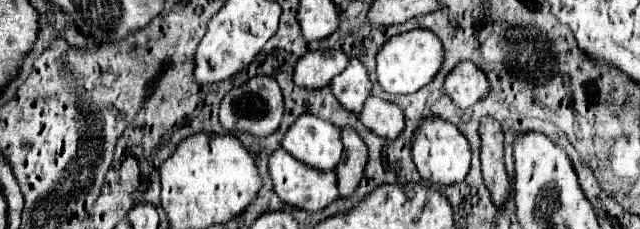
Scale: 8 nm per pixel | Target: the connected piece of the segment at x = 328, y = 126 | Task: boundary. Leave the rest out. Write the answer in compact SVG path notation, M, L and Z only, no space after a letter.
M303 114L285 134L283 148L307 166L335 170L343 154L341 128L313 114Z

